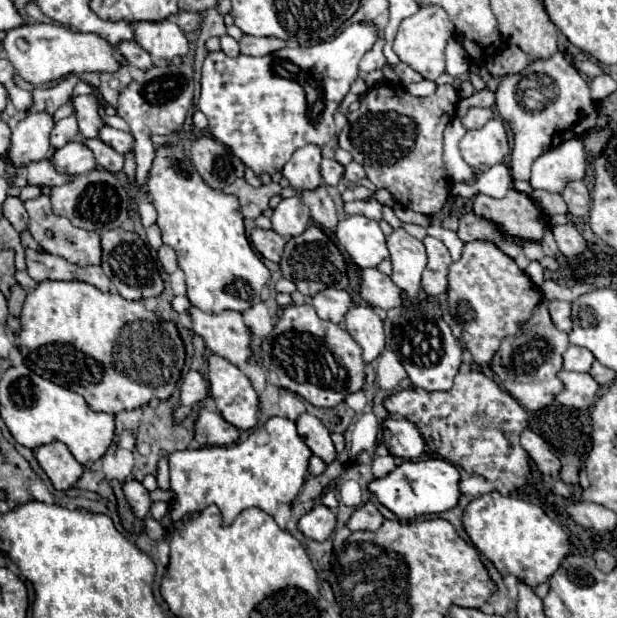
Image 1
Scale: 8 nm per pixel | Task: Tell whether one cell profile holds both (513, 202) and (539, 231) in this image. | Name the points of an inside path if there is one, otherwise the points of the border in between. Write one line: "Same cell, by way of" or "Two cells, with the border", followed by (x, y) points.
Same cell, by way of (538, 231)

